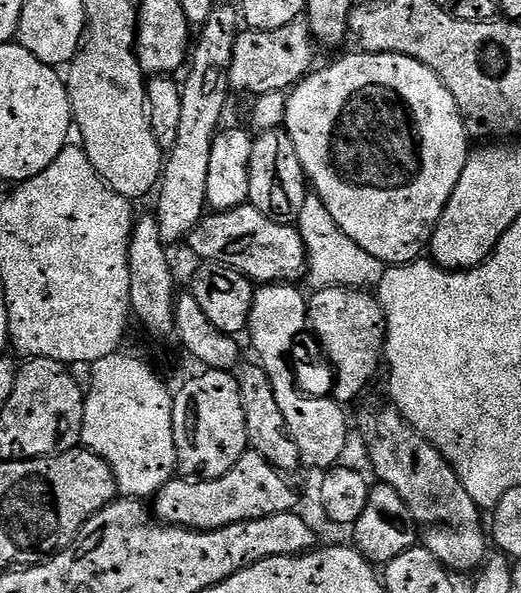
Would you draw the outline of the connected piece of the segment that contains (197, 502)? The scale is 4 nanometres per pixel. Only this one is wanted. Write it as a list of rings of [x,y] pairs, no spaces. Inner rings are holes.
[[[247,452],[227,474],[210,482],[171,480],[163,484],[153,499],[152,514],[159,523],[181,526],[183,530],[219,530],[232,524],[293,511],[298,498],[286,482],[289,481],[268,464],[264,456]]]

